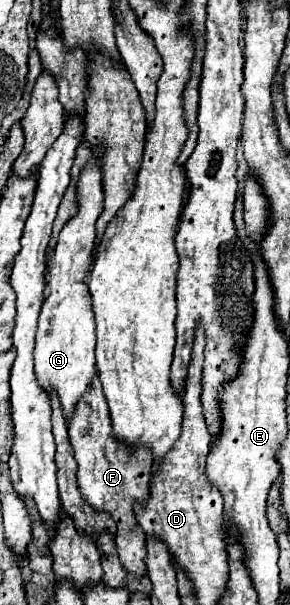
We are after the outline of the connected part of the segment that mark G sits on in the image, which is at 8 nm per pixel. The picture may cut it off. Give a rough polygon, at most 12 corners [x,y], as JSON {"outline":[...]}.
{"outline":[[101,159],[53,249],[35,373],[65,419],[95,375],[87,277],[103,211]]}

